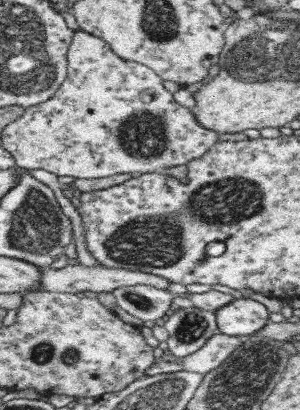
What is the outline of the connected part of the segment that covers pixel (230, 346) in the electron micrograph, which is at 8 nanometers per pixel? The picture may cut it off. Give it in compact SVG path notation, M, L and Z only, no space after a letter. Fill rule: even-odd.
M219 332L205 341L205 344L181 359L183 368L189 372L197 372L207 375L215 370L222 362L225 362L232 352L242 343L243 339L238 336L229 336Z

